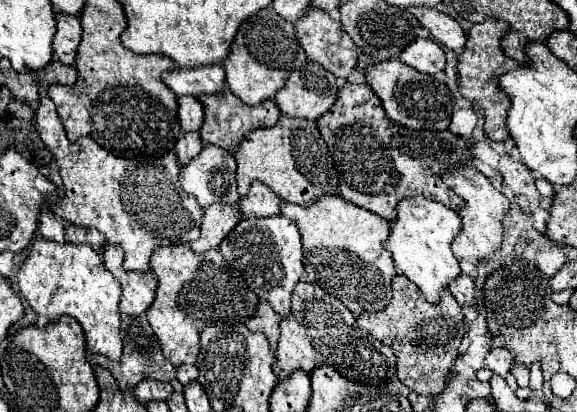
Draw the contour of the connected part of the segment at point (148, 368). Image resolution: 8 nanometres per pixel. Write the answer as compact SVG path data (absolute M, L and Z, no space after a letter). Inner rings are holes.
M140 314L138 318L126 318L122 320L122 340L124 340L124 350L122 350L122 358L120 362L110 362L108 358L104 356L92 356L92 364L100 364L104 368L108 368L112 372L112 376L116 378L120 390L126 390L126 392L132 392L134 386L144 380L144 378L154 378L154 380L160 380L160 382L170 382L176 378L176 368L172 366L170 360L166 360L162 356L162 350L160 350L160 344L146 320L144 314Z

